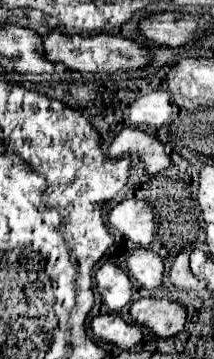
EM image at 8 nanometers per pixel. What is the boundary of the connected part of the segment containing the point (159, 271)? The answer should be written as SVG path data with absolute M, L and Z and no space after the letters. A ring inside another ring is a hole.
M135 250L127 258L127 268L129 274L147 290L157 290L163 284L163 272L165 264L159 254L151 250Z

